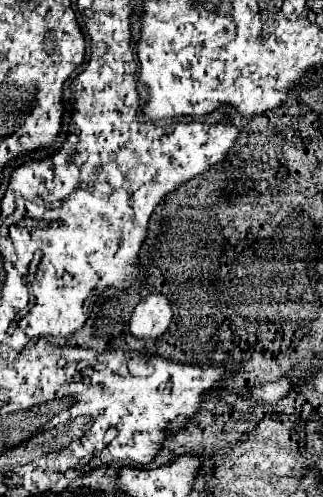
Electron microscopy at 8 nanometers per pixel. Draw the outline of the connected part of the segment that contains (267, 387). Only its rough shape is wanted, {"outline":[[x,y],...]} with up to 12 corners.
{"outline":[[290,379],[264,383],[252,395],[264,403],[276,403],[294,391]]}

